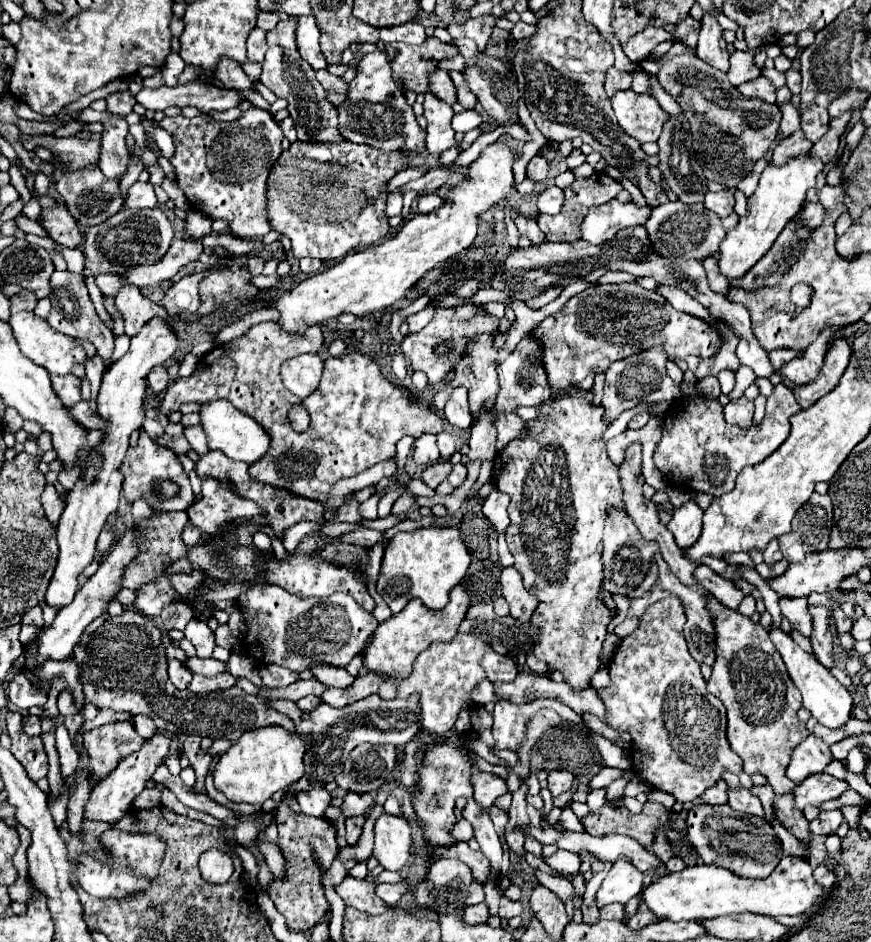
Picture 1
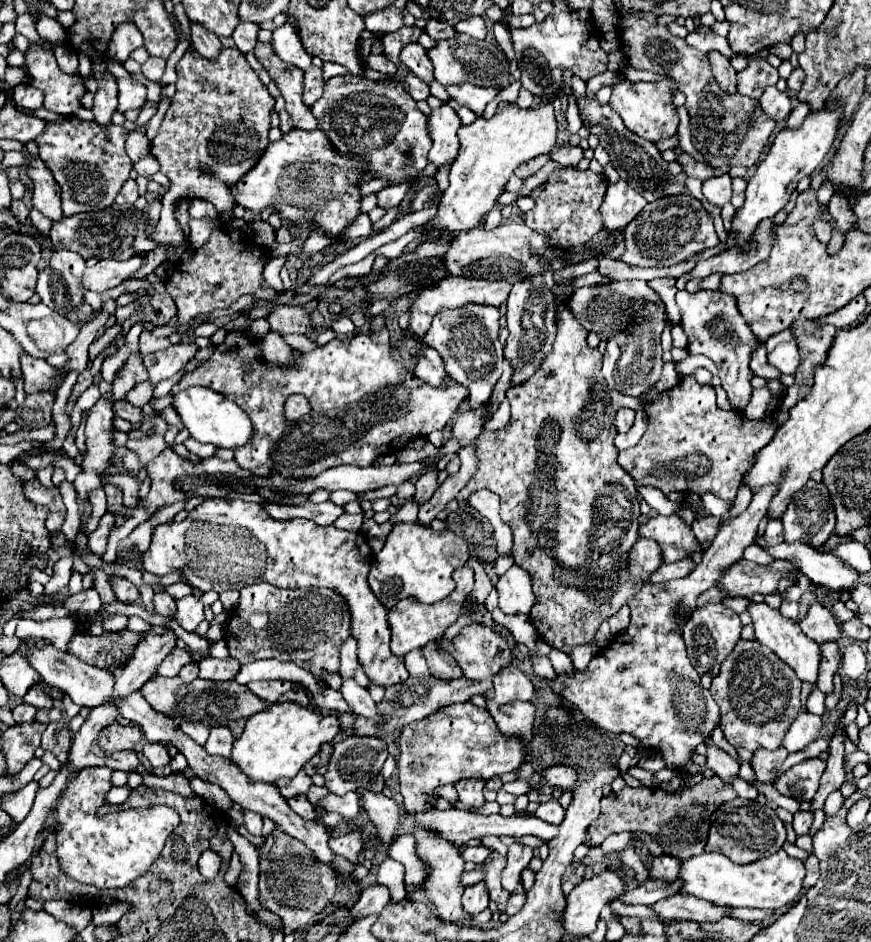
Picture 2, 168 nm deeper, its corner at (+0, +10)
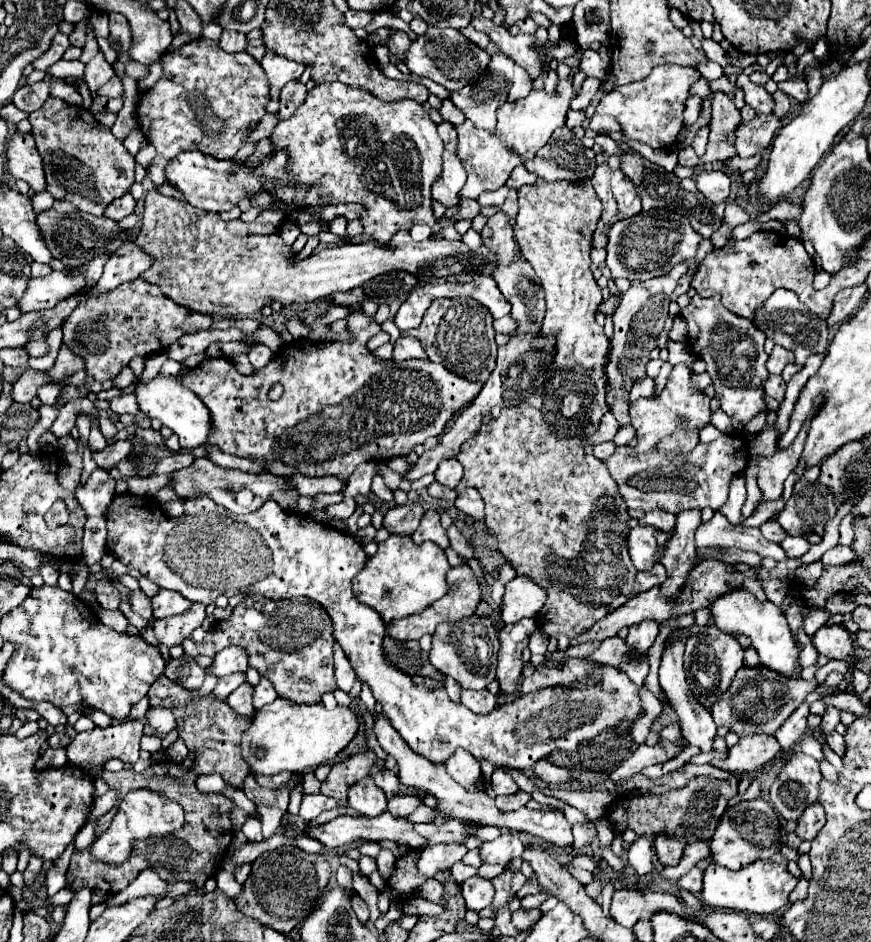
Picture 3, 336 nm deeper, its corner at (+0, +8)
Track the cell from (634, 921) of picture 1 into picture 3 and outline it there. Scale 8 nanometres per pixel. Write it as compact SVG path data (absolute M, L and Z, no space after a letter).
M660 834L660 836L654 838L656 856L658 856L660 862L666 864L666 866L678 864L678 858L682 856L684 846L686 846L686 840L674 840L672 836L666 836L666 834Z

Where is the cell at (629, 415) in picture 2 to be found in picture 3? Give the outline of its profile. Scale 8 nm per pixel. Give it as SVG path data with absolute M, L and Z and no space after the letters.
M606 412L606 414L602 416L600 426L598 426L598 430L594 432L594 436L588 436L588 438L584 440L584 444L596 446L596 444L602 444L602 442L606 442L606 440L612 440L614 434L618 432L618 428L620 428L620 426L618 426L616 418L614 418L610 412Z

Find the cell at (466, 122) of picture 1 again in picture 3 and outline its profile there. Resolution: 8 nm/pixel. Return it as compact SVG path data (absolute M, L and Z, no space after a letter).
M444 100L438 112L440 112L440 116L442 116L446 122L450 122L450 124L454 124L454 126L458 126L458 124L462 124L462 120L466 120L466 116L464 116L450 100Z

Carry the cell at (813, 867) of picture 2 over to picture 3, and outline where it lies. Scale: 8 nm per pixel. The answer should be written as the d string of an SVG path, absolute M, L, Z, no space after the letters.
M800 878L798 880L798 886L794 888L794 892L790 894L790 904L798 902L798 900L804 900L808 896L808 880L806 878Z

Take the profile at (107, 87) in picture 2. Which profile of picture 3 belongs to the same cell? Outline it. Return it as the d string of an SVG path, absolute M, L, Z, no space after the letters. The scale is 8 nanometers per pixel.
M98 52L88 64L86 64L86 70L84 70L84 80L90 88L90 92L96 92L102 84L106 84L110 78L114 76L114 70L112 66L104 60L104 54Z

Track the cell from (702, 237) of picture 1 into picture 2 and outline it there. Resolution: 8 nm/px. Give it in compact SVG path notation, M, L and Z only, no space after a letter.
M690 194L666 196L650 202L624 228L624 236L626 236L626 254L622 254L620 260L630 266L672 266L682 262L694 252L714 248L720 244L712 216L704 208L704 204Z

